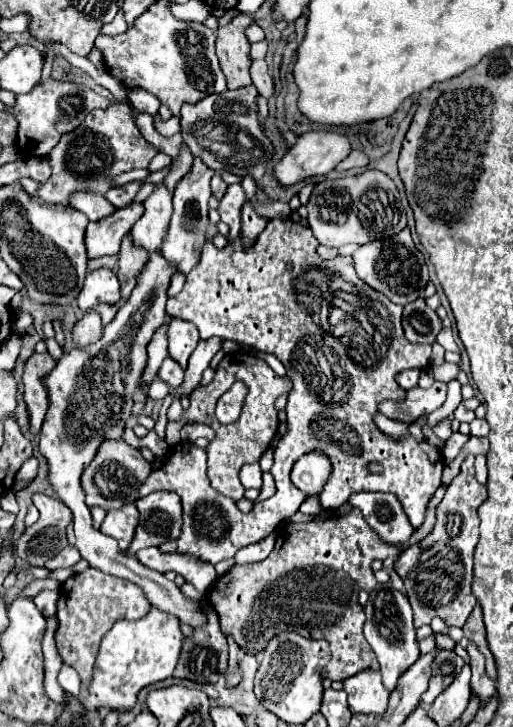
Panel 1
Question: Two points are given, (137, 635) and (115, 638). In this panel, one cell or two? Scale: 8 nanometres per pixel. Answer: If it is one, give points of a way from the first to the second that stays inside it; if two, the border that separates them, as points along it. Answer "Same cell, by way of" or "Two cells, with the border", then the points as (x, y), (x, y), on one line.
Same cell, by way of (127, 643)

